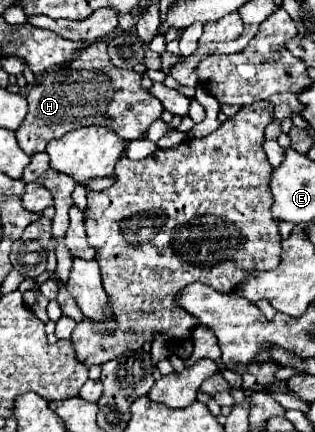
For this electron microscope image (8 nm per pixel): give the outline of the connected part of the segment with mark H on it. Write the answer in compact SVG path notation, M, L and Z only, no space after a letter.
M97 41L83 49L83 53L63 65L61 69L49 71L29 93L29 111L19 125L17 143L27 155L45 151L51 139L61 139L69 131L103 125L113 129L121 139L139 139L143 131L157 119L161 119L163 105L141 87L141 75L133 69L119 69L107 55L107 43Z

